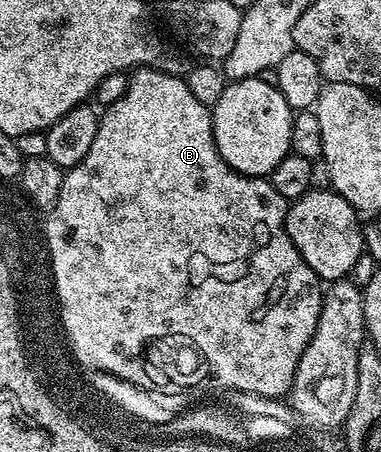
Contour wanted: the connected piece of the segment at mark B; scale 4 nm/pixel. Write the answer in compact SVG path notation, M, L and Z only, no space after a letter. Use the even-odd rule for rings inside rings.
M146 67L134 70L130 74L125 95L121 95L121 99L117 99L117 103L108 105L102 110L99 126L97 127L97 139L93 139L93 147L89 147L89 155L85 155L85 159L81 159L81 163L77 163L77 167L66 170L61 195L57 199L55 206L49 211L48 217L51 218L47 221L47 231L45 231L46 245L51 260L51 277L54 281L54 300L57 302L57 317L70 330L72 354L80 361L82 368L84 370L91 369L90 371L110 373L128 381L130 384L139 381L139 384L143 386L161 387L162 390L174 389L172 381L179 386L183 379L192 379L207 391L232 389L235 393L249 393L248 395L252 398L286 398L291 392L291 384L295 378L297 363L301 359L309 339L313 339L313 331L317 327L317 319L321 315L323 294L325 292L324 282L319 280L319 276L315 274L313 267L309 267L309 263L305 263L305 259L301 259L293 239L289 239L289 231L287 230L288 208L289 202L281 195L277 195L277 191L271 186L271 182L267 177L246 177L244 173L238 173L236 169L229 167L229 163L225 163L225 159L217 151L217 143L211 126L211 109L194 97L193 91L189 91L187 82L182 76L163 73L160 69Z

